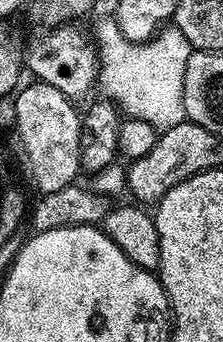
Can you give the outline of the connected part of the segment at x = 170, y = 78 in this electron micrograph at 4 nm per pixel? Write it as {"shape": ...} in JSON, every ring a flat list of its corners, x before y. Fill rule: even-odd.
{"shape":[[116,19,97,24,97,55,99,57,99,88,104,99,113,101,126,117,134,116,151,122,158,130,184,125,187,117,183,106,183,74,191,51,187,38,176,26,166,26,144,44,133,44,117,25]]}

